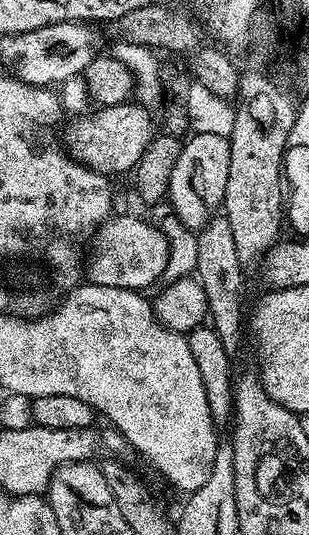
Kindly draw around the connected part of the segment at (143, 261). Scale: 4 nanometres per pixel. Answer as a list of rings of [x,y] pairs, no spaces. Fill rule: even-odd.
[[[114,213],[91,234],[93,262],[87,268],[88,281],[99,287],[127,288],[148,291],[152,282],[162,281],[167,268],[169,242],[160,225],[144,222],[131,214]]]

